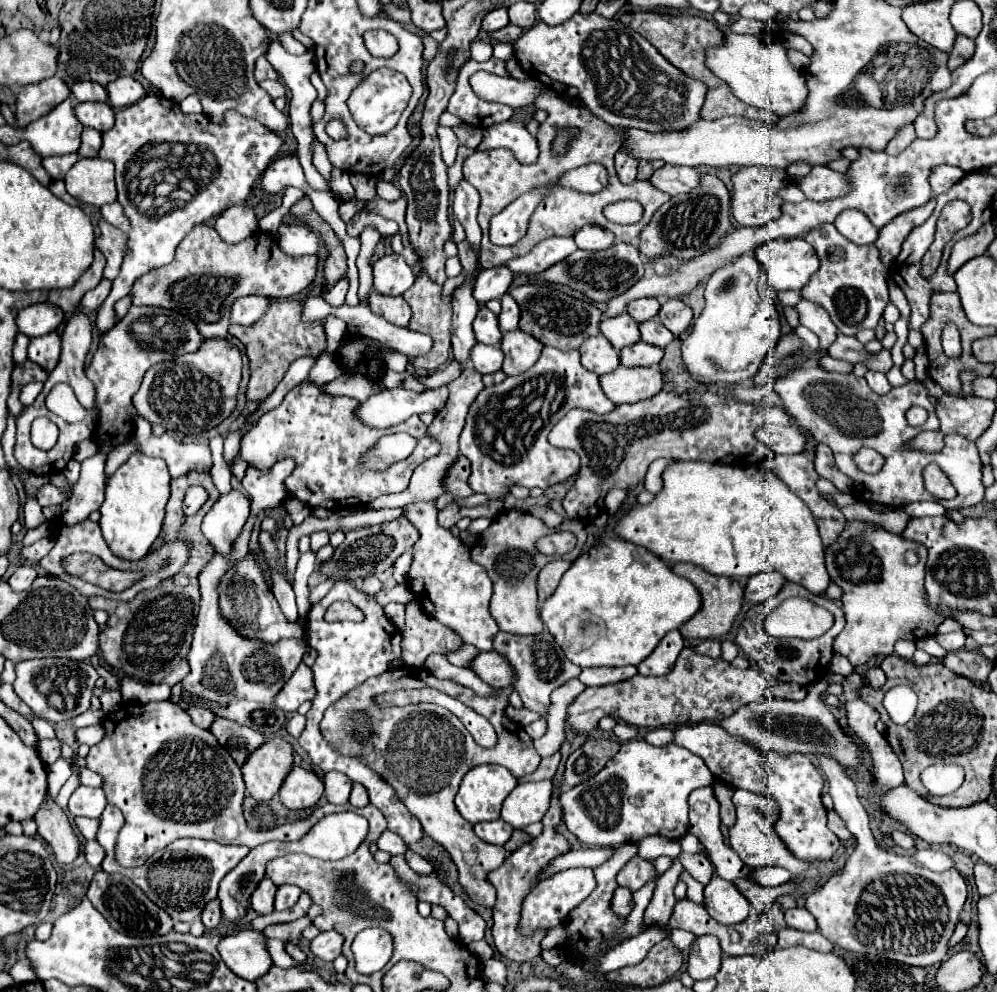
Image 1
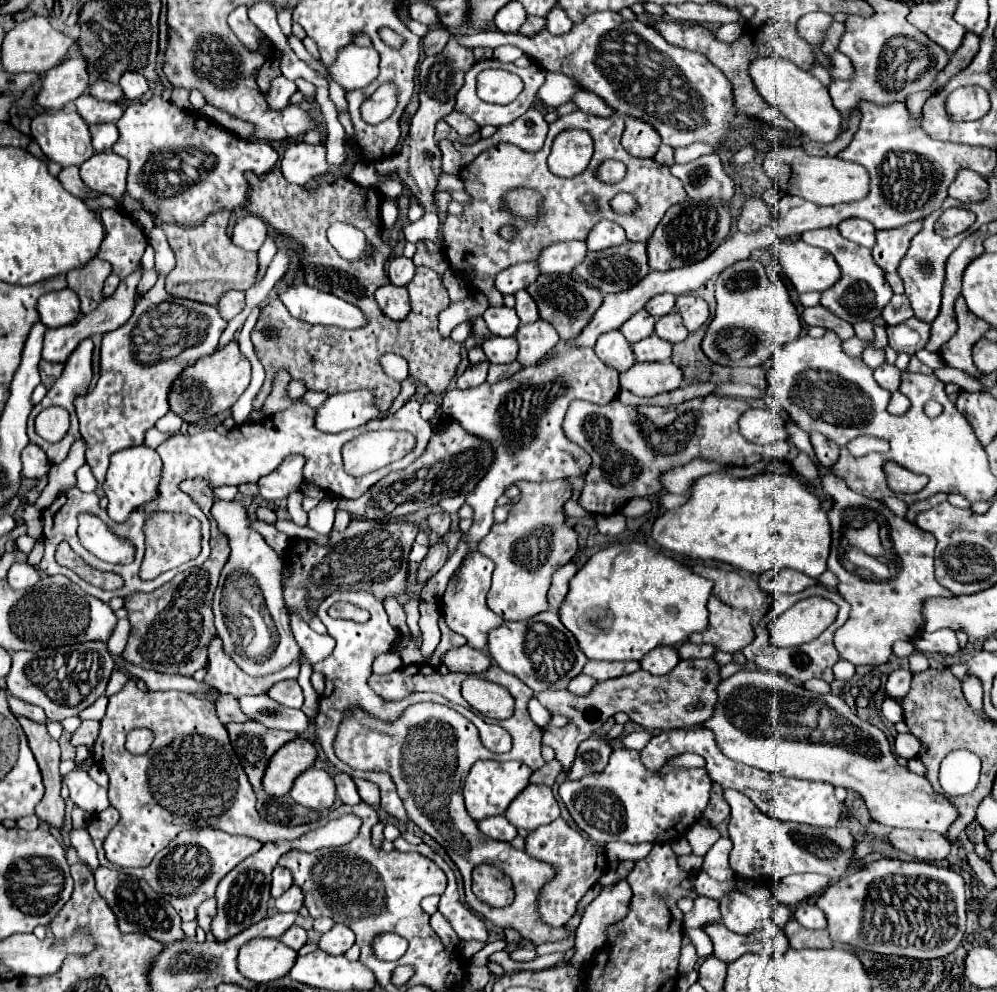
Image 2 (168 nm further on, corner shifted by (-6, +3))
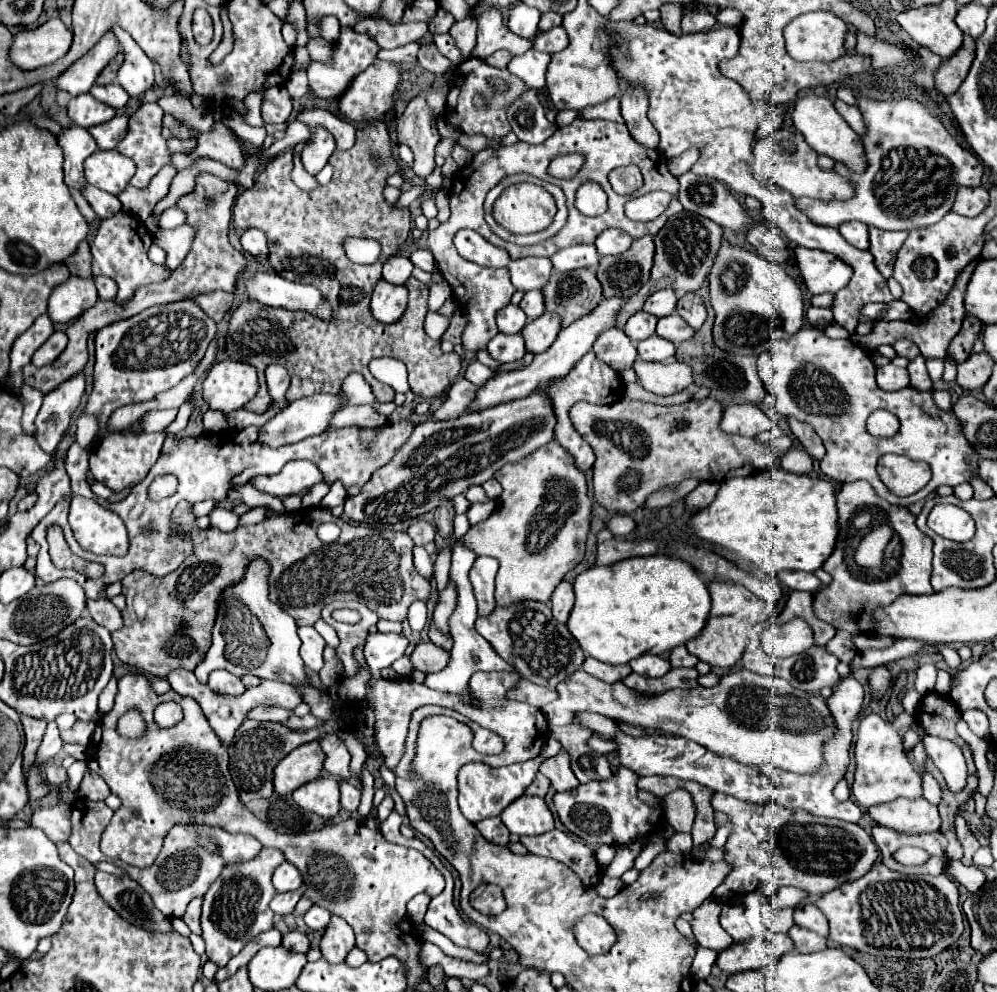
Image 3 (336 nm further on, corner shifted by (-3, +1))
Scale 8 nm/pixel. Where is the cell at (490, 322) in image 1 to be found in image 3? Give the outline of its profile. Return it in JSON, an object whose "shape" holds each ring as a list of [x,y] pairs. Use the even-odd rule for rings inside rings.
{"shape":[[[509,304],[497,312],[497,328],[503,334],[517,334],[525,324],[527,324],[527,316],[519,306]]]}

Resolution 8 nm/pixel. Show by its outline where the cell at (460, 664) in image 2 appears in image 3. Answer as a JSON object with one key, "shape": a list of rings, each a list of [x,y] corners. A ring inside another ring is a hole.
{"shape":[[[433,642],[427,644],[419,644],[415,648],[415,652],[411,654],[411,662],[415,670],[421,670],[425,674],[429,672],[439,672],[443,670],[451,660],[451,654],[439,646],[435,646]]]}

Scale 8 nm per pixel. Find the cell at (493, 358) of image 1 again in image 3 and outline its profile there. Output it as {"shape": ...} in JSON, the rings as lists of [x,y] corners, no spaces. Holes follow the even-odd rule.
{"shape":[[[497,334],[495,338],[489,340],[487,352],[491,354],[491,358],[495,358],[501,364],[503,362],[517,362],[525,356],[525,344],[523,344],[521,334],[515,334],[515,336]]]}

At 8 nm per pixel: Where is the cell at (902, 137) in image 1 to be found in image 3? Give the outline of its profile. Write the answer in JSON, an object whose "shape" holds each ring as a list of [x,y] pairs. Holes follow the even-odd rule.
{"shape":[[[965,36],[963,46],[947,60],[941,62],[941,66],[935,70],[935,90],[939,94],[951,94],[955,92],[963,78],[969,72],[969,66],[975,58],[975,40],[971,36]]]}

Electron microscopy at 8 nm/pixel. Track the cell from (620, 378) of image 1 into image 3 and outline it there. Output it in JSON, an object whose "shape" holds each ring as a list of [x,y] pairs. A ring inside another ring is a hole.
{"shape":[[[643,362],[633,364],[637,382],[653,394],[669,396],[681,392],[693,384],[691,368],[683,362]]]}

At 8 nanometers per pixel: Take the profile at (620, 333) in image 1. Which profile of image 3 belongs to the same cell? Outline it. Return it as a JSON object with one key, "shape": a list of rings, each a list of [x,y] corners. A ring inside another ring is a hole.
{"shape":[[[639,310],[639,312],[635,312],[635,314],[627,320],[623,332],[625,332],[633,342],[639,342],[639,340],[645,340],[645,338],[649,338],[649,336],[655,334],[655,324],[657,324],[657,318],[655,318],[655,316]]]}

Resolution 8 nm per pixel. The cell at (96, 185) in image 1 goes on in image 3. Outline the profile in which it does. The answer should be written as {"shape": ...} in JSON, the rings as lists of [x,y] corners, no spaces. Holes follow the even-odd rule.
{"shape":[[[97,150],[85,160],[85,178],[91,186],[119,194],[135,174],[135,164],[117,150]]]}

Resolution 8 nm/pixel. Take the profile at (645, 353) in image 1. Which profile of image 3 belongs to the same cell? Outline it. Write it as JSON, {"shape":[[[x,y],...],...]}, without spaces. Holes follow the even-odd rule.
{"shape":[[[649,336],[641,342],[637,342],[637,352],[641,360],[649,360],[649,362],[663,362],[669,360],[675,354],[675,346],[659,336]]]}

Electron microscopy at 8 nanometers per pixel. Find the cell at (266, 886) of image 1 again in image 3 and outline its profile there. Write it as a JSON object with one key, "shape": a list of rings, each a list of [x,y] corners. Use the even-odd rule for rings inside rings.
{"shape":[[[283,862],[281,866],[275,868],[273,886],[275,886],[277,892],[291,892],[291,890],[297,890],[301,884],[303,884],[301,882],[301,874],[293,864]]]}

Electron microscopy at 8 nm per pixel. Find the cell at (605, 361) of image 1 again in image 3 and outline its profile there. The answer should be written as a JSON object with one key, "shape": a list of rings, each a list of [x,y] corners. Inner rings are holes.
{"shape":[[[619,328],[605,330],[603,334],[599,334],[599,338],[593,344],[593,352],[615,372],[623,372],[631,368],[637,358],[635,342],[629,340],[629,336],[625,336],[625,332]]]}

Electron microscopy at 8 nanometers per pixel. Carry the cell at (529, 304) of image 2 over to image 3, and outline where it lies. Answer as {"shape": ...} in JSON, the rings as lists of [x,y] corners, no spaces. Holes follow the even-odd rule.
{"shape":[[[531,290],[531,292],[525,292],[519,308],[527,314],[529,320],[535,320],[539,318],[543,312],[545,312],[545,306],[543,306],[543,294],[541,290]]]}

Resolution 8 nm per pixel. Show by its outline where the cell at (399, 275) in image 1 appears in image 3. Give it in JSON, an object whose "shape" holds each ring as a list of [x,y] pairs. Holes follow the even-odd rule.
{"shape":[[[391,256],[383,266],[383,280],[391,284],[405,284],[407,278],[411,276],[411,270],[413,270],[413,264],[409,258]]]}

